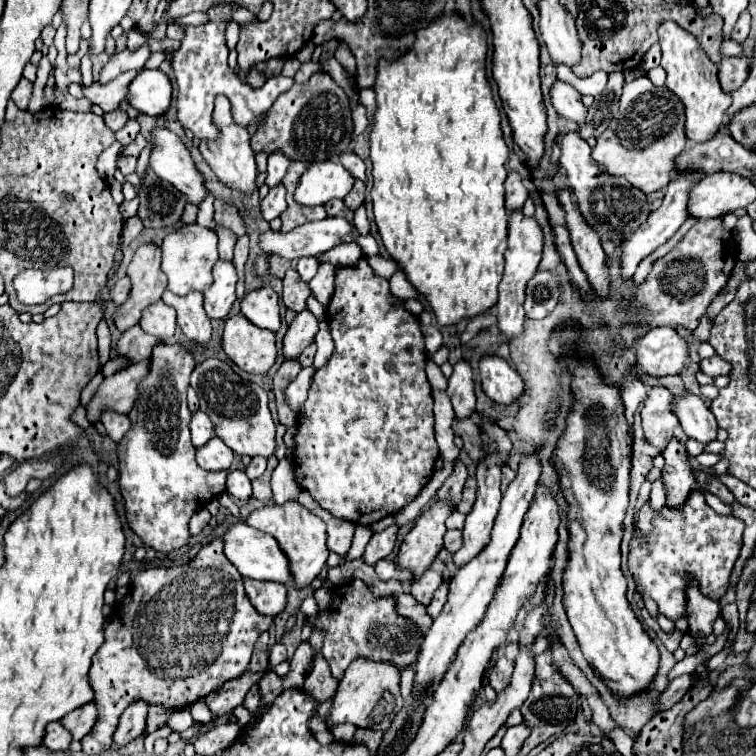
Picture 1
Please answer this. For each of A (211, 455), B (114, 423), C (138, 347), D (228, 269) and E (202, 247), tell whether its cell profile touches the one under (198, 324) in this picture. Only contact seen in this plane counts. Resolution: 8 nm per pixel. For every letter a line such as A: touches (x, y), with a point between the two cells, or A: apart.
A: apart
B: apart
C: apart
D: touches (204, 308)
E: touches (184, 294)

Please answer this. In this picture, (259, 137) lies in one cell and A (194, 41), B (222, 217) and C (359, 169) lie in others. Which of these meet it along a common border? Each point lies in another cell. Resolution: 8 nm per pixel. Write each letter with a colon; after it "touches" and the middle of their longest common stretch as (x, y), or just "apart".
A: touches (278, 96)
B: apart
C: touches (342, 152)

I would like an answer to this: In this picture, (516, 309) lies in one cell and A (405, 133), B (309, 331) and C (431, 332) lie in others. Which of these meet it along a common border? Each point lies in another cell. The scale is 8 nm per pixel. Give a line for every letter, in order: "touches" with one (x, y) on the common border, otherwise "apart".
A: touches (504, 261)
B: apart
C: apart

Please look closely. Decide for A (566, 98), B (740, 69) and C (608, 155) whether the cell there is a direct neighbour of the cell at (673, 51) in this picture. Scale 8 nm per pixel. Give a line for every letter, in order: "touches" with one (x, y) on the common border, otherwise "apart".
A: apart
B: touches (719, 82)
C: touches (685, 109)

